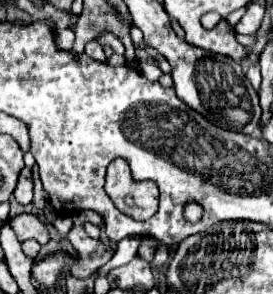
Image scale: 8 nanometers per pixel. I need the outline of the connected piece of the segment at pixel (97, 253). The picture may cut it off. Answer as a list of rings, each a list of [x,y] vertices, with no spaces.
[[[74,220],[72,230],[68,232],[68,240],[72,242],[76,254],[78,254],[78,264],[72,268],[74,278],[88,278],[92,276],[100,266],[104,266],[114,252],[110,252],[106,246],[100,244],[100,240],[92,240],[80,222]]]

